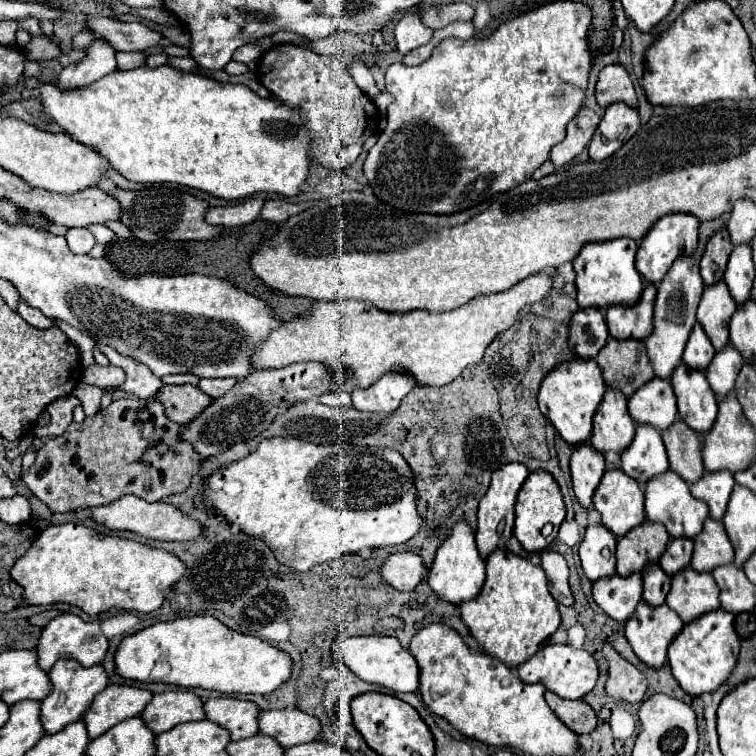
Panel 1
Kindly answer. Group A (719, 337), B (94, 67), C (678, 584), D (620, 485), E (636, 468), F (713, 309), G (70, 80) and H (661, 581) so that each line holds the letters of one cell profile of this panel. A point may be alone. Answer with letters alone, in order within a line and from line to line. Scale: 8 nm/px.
A F
B G
C
D
E
H

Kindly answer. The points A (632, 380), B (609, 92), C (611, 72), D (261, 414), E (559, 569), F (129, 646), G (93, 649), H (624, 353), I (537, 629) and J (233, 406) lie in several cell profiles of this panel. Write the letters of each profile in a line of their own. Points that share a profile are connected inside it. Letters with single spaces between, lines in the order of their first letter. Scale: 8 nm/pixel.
A H
B C
D J
E
F
G
I

